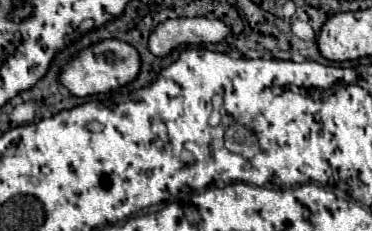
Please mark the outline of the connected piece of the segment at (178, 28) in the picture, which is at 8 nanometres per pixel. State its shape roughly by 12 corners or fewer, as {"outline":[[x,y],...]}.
{"outline":[[176,18],[156,26],[148,46],[166,58],[178,46],[232,34],[218,18]]}

